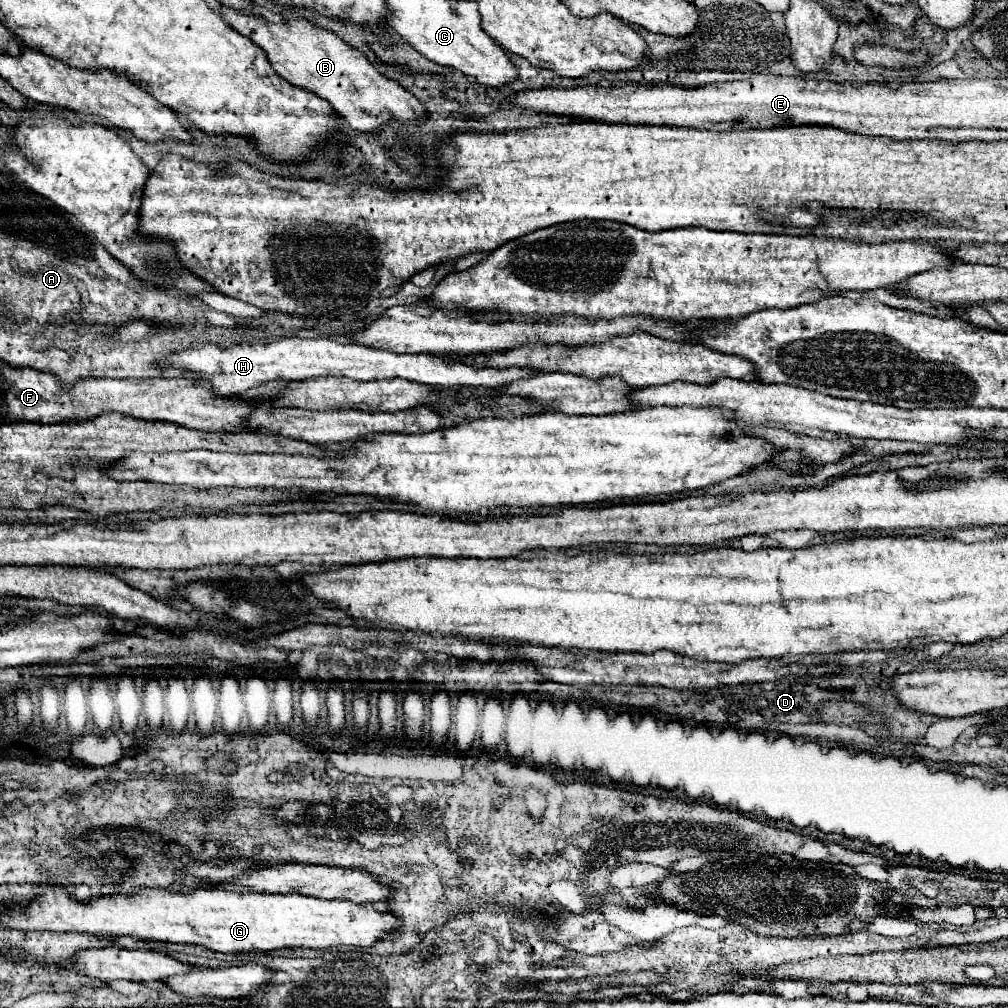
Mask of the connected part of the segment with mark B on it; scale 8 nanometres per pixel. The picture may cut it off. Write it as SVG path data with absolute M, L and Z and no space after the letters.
M218 5L218 11L230 27L234 27L240 35L252 39L258 47L264 49L274 71L280 77L286 77L286 81L290 81L296 87L318 93L318 97L326 99L332 105L332 109L348 121L352 129L374 131L380 129L392 117L406 123L418 121L426 115L424 105L412 93L402 89L398 81L378 73L378 69L368 61L368 57L360 49L342 41L336 33L316 27L304 17L272 23L266 17L254 17L224 5Z

